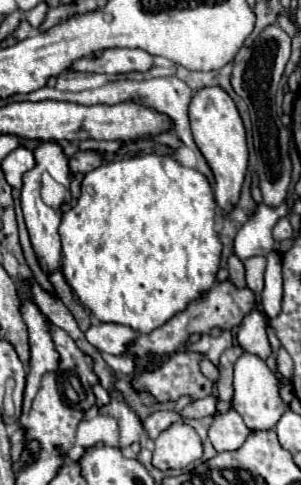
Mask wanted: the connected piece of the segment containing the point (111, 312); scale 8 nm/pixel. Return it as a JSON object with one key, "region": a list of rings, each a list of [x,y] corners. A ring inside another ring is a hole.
{"region":[[[146,154],[146,156],[136,156],[130,160],[112,160],[108,164],[102,164],[88,172],[80,184],[80,198],[76,206],[72,206],[68,212],[62,214],[62,224],[60,224],[60,236],[62,236],[62,274],[72,288],[72,292],[78,296],[82,306],[86,306],[94,318],[100,322],[116,322],[130,326],[138,334],[148,334],[168,322],[174,314],[182,312],[190,302],[200,300],[214,284],[216,284],[216,272],[220,266],[220,252],[222,244],[218,238],[218,232],[214,230],[214,218],[216,218],[216,202],[214,202],[214,192],[204,174],[198,170],[190,170],[182,164],[178,164],[170,156],[160,156],[160,154]]]}

